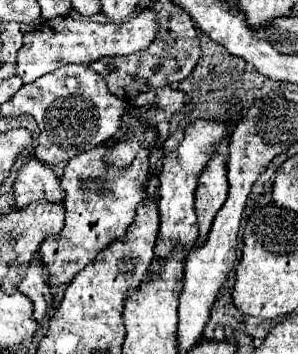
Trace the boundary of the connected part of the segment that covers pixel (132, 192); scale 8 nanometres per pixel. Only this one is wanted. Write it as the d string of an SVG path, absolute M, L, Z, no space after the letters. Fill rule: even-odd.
M112 138L112 140L108 140L108 142L104 142L104 144L100 144L100 146L96 146L96 148L92 148L92 150L86 150L86 152L82 152L82 154L78 154L78 156L74 156L74 158L72 158L72 160L69 160L68 164L66 164L66 167L64 168L64 173L61 180L61 186L66 192L66 200L63 203L66 210L64 228L62 228L62 232L60 232L60 234L52 234L52 236L46 236L46 238L44 238L44 242L42 242L42 246L40 246L40 258L42 258L42 262L44 262L44 266L48 266L48 274L50 274L50 284L52 284L52 286L58 286L58 284L70 284L70 282L72 282L72 278L74 278L74 276L76 276L76 274L78 274L80 270L84 270L84 268L86 268L86 264L90 264L90 262L94 262L94 258L96 258L96 256L98 256L98 254L100 254L100 252L102 252L102 250L104 250L106 246L110 246L110 244L112 244L114 240L118 240L118 238L122 238L122 234L126 234L126 230L128 230L128 226L130 226L130 224L134 222L134 216L136 216L136 208L138 208L138 206L140 206L140 204L144 202L144 196L146 196L146 186L144 186L144 184L146 184L146 180L148 180L148 174L150 174L150 160L148 160L148 158L150 158L150 150L148 150L148 148L140 148L140 150L138 150L138 154L136 154L136 158L134 158L134 162L132 162L132 164L130 164L128 168L114 168L114 166L110 166L110 164L108 164L108 162L104 160L104 156L106 156L106 154L108 154L108 152L110 152L112 148L114 148L114 138ZM86 182L94 182L94 184L100 184L102 188L100 188L100 190L86 190L86 188L82 186L83 184L80 184L80 183L86 184Z

